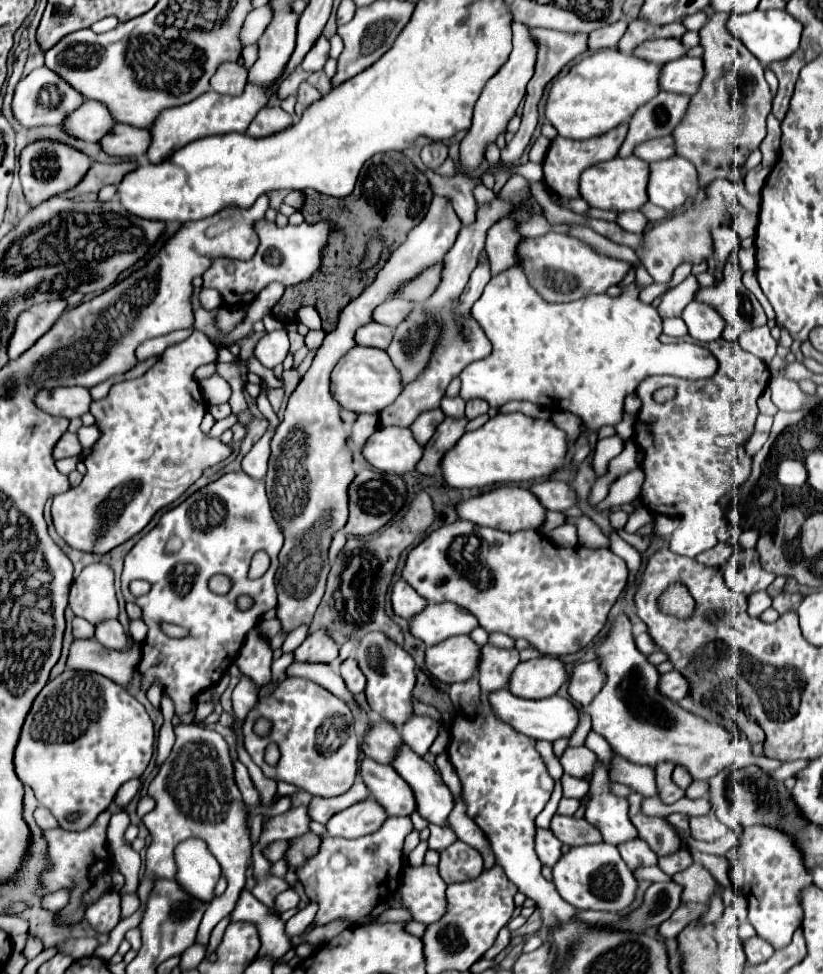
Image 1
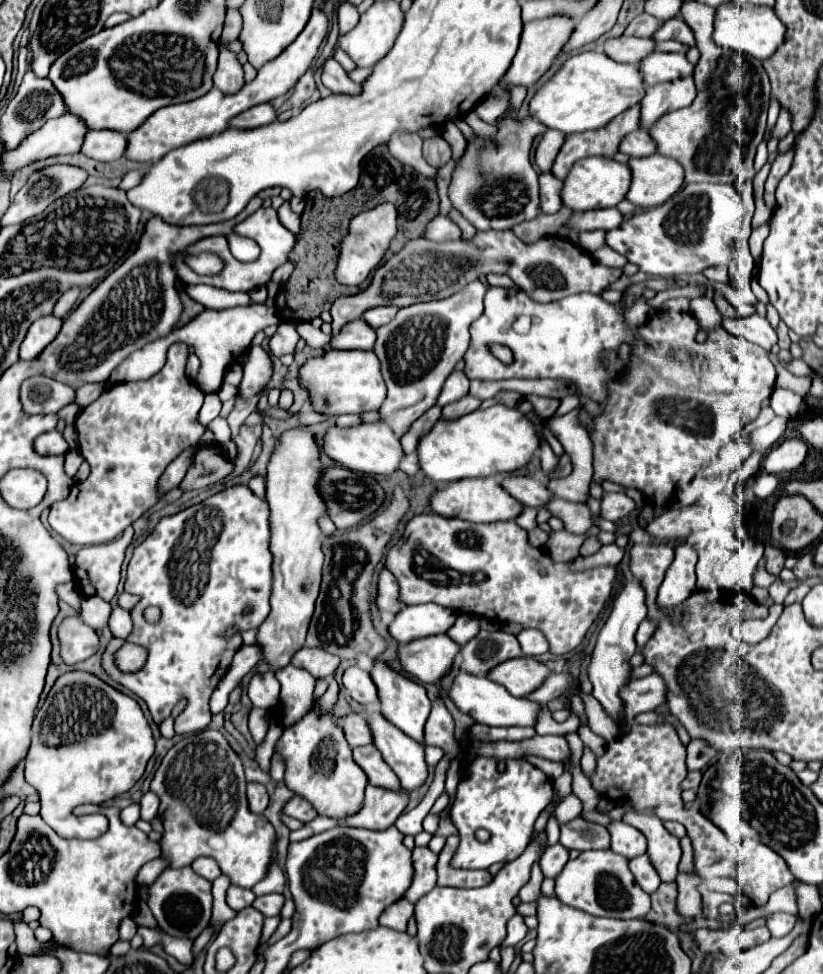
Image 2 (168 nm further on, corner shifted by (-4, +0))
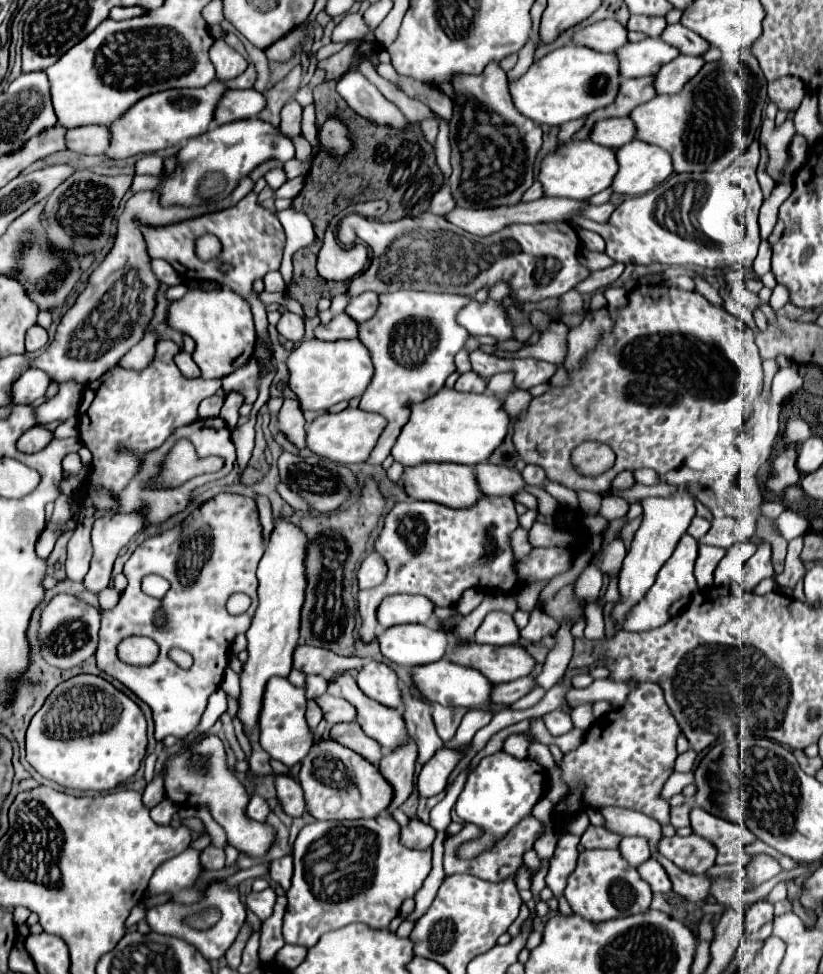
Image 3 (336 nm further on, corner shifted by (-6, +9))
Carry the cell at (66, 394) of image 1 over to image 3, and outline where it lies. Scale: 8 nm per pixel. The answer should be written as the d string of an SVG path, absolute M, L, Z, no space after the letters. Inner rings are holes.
M29 368L21 378L13 384L11 398L15 404L33 404L35 400L43 398L47 388L51 384L51 378L37 368Z

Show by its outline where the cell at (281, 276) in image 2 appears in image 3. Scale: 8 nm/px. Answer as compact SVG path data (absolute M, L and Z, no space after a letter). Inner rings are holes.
M299 135L292 139L293 143L295 144L295 157L300 161L306 161L311 154L311 144L308 142L308 140L303 136Z

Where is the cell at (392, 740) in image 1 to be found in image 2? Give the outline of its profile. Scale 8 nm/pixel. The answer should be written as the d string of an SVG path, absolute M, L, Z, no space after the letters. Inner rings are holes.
M347 713L345 715L345 719L343 719L343 733L345 733L345 739L347 739L347 743L351 747L369 745L373 741L365 717L361 717L359 713Z

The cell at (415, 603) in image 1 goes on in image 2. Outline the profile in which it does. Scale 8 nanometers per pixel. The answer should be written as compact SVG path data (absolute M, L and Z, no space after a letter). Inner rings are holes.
M381 569L379 571L375 605L383 613L397 613L401 609L401 603L399 603L399 587L395 583L395 577L387 569Z

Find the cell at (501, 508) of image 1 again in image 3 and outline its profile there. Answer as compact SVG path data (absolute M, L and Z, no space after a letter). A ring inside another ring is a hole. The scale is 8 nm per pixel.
M429 462L425 466L413 466L405 468L405 492L413 500L427 500L427 502L437 502L449 508L469 508L475 506L485 494L479 488L477 474L473 466L465 464L435 464Z

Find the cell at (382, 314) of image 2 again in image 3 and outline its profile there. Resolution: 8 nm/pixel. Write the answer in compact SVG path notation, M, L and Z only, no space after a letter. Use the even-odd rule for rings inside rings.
M365 292L357 298L351 298L345 312L357 322L365 322L365 320L373 318L377 308L379 308L379 296L373 292Z

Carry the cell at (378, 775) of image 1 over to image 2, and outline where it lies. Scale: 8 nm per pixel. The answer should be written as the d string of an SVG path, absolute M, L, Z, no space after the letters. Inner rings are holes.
M363 745L363 747L355 747L353 751L353 759L355 763L367 773L369 783L377 785L377 787L385 787L385 789L399 789L399 779L397 775L391 771L391 767L387 767L387 763L381 759L381 753L373 747L373 745Z

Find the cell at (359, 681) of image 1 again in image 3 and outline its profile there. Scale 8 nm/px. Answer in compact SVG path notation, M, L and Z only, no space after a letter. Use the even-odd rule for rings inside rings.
M369 660L357 674L359 688L373 700L399 708L401 706L401 690L397 684L397 674L383 662Z

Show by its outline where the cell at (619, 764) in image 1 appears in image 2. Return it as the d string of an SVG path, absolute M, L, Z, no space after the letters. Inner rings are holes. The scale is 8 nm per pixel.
M581 693L583 705L585 705L585 713L587 713L587 727L603 737L607 743L613 741L619 735L619 727L615 727L615 723L611 723L607 719L607 715L603 715L603 709L599 707L599 701L591 695L591 693Z

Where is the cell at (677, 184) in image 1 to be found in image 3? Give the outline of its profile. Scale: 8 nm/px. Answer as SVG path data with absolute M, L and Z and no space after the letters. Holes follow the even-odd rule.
M641 140L629 142L617 150L619 172L613 180L613 190L625 196L639 196L655 190L673 174L669 152Z

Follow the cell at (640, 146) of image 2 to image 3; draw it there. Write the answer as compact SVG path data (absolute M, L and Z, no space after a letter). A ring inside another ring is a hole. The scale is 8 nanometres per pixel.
M609 118L605 122L597 122L597 126L593 126L593 134L589 136L589 140L613 150L633 142L635 138L637 130L631 118Z

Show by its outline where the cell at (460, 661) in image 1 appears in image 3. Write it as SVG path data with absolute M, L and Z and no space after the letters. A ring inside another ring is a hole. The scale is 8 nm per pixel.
M405 624L381 632L379 644L385 658L411 668L441 660L449 650L449 634L437 624Z

